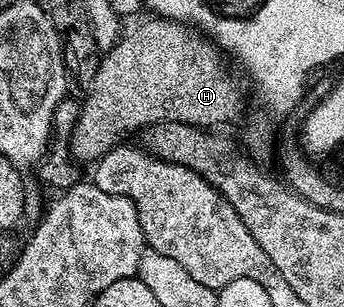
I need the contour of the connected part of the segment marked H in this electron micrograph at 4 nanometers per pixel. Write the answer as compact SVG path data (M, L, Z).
M151 16L148 19L148 22L141 23L136 30L131 30L128 34L126 31L120 37L119 41L100 57L99 66L95 70L93 80L86 83L87 99L82 99L79 107L79 119L75 122L75 134L71 137L71 157L76 163L94 163L96 160L102 158L103 155L108 154L114 146L120 145L126 139L123 138L126 134L137 133L136 135L138 135L140 132L156 126L159 122L180 122L181 124L202 126L204 128L223 128L226 122L235 122L242 116L243 86L235 79L234 72L227 67L228 59L225 57L224 51L220 50L202 30L196 30L194 26L188 26L185 22L174 22L171 18L161 18L158 16Z

